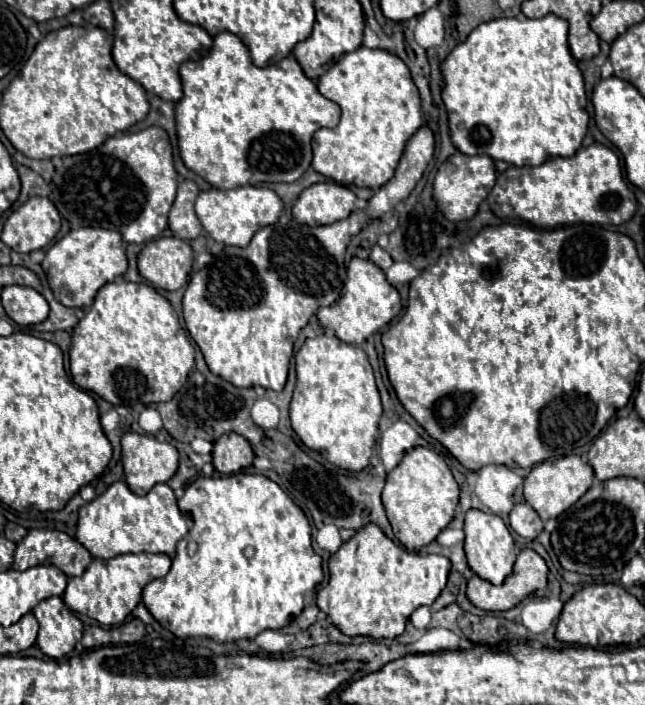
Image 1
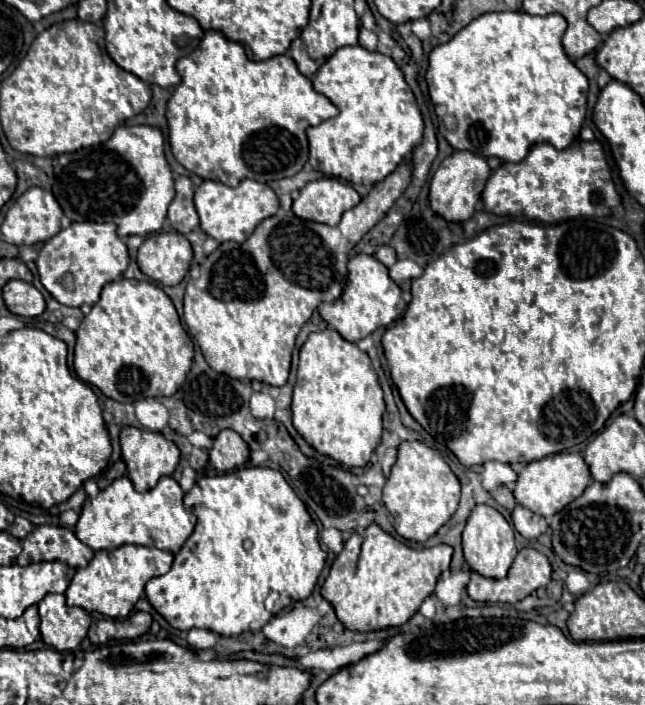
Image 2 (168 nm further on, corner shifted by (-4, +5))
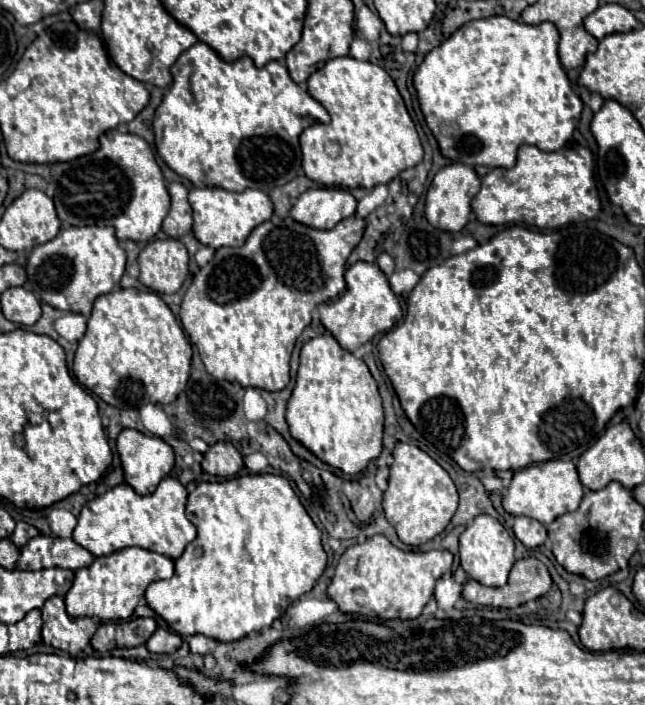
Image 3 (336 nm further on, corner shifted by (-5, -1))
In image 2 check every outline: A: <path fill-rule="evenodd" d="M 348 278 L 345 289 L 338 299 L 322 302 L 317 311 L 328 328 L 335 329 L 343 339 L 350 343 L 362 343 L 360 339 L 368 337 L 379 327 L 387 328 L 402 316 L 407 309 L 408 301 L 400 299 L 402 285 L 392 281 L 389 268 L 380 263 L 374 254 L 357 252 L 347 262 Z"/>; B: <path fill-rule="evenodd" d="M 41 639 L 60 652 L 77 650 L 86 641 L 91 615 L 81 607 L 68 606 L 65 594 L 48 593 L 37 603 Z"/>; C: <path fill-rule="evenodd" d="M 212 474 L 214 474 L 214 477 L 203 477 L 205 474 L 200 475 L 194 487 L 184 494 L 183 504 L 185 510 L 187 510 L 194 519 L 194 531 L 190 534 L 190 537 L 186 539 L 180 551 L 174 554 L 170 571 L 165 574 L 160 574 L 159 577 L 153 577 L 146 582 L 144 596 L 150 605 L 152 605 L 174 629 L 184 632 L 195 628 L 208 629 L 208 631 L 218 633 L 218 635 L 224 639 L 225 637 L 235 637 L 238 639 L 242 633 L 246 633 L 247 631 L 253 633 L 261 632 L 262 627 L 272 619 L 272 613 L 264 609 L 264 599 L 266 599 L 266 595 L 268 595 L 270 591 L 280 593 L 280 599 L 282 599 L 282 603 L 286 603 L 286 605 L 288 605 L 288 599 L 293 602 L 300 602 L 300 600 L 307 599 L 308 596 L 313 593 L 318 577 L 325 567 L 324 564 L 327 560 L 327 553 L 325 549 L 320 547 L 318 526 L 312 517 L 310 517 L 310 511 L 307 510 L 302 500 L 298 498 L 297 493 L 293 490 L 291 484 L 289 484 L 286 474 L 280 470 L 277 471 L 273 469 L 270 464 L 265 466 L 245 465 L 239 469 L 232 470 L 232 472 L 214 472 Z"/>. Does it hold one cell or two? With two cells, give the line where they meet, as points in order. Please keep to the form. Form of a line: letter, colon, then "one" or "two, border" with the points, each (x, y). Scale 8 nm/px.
A: one
B: one
C: one

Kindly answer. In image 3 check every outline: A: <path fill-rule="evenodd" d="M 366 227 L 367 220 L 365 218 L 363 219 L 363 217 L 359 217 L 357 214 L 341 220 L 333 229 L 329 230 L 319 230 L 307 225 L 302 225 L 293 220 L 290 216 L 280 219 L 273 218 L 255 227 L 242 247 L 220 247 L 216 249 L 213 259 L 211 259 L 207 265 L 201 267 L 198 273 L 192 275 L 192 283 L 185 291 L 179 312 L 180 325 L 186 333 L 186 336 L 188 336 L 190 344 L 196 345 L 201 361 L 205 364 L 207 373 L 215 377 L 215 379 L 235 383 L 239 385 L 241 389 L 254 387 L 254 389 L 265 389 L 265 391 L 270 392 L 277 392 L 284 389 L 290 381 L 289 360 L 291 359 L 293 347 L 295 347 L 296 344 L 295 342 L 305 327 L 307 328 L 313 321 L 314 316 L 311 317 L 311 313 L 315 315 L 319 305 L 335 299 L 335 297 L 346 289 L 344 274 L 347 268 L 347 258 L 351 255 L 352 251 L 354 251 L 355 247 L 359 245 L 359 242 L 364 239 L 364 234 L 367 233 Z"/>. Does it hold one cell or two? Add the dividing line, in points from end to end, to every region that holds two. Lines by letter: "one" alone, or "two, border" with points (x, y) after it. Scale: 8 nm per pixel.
A: one

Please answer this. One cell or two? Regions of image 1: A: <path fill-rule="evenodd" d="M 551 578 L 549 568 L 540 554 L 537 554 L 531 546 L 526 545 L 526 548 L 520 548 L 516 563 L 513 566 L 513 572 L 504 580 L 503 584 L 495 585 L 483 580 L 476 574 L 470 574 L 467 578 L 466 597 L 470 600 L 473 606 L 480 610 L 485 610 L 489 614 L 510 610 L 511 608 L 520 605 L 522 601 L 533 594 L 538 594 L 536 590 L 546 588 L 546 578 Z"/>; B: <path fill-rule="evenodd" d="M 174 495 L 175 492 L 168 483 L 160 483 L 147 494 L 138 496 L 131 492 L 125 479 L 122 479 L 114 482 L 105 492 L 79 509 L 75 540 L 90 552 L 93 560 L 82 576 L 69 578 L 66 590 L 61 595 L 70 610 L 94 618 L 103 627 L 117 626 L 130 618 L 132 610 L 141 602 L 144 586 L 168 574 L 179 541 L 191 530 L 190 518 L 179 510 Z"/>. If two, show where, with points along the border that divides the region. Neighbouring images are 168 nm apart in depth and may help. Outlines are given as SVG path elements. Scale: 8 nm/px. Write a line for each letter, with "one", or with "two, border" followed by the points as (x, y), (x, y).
A: one
B: two, border (93, 558), (107, 559), (129, 552), (160, 552), (170, 559)

